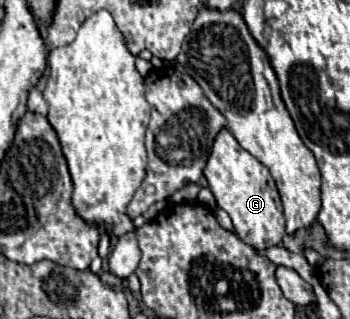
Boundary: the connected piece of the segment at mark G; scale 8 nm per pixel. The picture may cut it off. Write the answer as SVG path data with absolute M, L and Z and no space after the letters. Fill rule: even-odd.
M222 129L218 133L204 169L204 177L208 179L208 187L212 189L218 207L222 207L230 215L234 231L244 243L248 243L254 249L282 245L286 229L276 183L270 171L246 149L242 149L230 131Z

